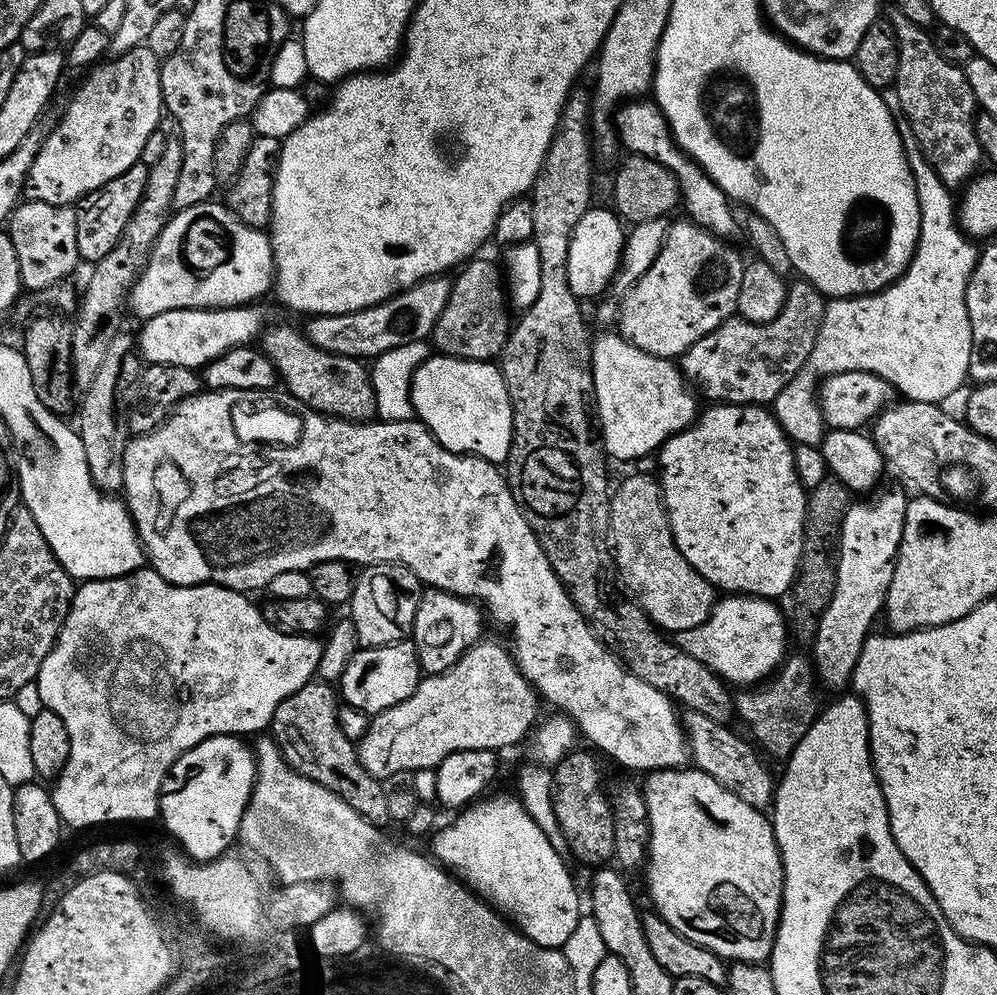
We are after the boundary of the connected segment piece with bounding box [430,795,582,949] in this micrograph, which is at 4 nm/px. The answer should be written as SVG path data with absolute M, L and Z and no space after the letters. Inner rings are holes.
M515 795L491 796L463 809L453 824L448 824L445 828L443 825L431 837L431 855L445 869L455 873L481 900L511 921L517 932L543 948L563 949L567 939L574 934L582 915L580 896L576 893L576 884L572 881L567 866L564 865L565 857L556 852L554 846L550 846L538 822L534 822L534 818L526 814L524 805Z

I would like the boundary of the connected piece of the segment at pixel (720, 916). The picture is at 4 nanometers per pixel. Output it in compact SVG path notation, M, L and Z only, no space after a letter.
M695 766L683 768L659 768L656 772L647 773L643 781L642 791L646 810L648 811L648 854L646 867L643 869L644 884L648 887L648 896L652 899L651 907L678 934L690 938L690 942L698 942L698 946L706 946L714 954L718 954L725 962L750 962L758 964L767 961L772 954L776 928L780 925L780 907L784 901L784 867L780 861L780 847L776 844L776 835L772 833L772 821L761 809L750 806L738 798L726 786L714 782L710 774Z

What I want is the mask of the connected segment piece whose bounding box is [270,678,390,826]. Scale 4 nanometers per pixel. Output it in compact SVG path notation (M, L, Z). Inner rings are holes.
M319 678L309 680L302 690L294 690L290 698L278 702L274 718L270 725L270 735L280 747L280 753L296 772L326 786L338 798L342 798L364 820L377 826L387 825L390 813L386 807L386 798L382 794L380 780L369 774L362 766L357 745L338 726L338 692L331 684L325 684Z

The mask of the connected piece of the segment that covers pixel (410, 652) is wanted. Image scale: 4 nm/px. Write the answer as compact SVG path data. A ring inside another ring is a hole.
M411 639L399 640L386 646L361 647L357 650L338 682L338 692L343 703L375 714L390 706L398 706L398 702L410 698L410 694L414 694L414 690L420 685L421 679L422 669Z

